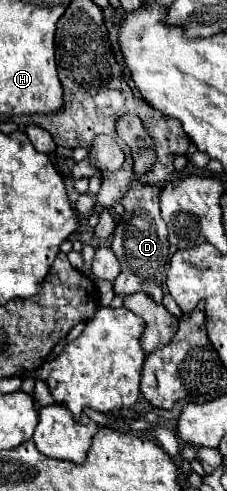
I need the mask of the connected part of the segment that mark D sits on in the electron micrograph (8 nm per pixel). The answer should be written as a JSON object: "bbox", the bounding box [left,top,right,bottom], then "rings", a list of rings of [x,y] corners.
{"bbox":[112,181,168,303],"rings":[[[140,181],[132,183],[132,189],[124,195],[124,217],[118,221],[116,233],[112,237],[112,251],[118,257],[122,265],[122,273],[116,277],[112,283],[114,295],[126,297],[134,293],[146,293],[150,295],[156,303],[162,303],[162,279],[166,275],[166,265],[168,265],[168,233],[166,225],[160,217],[160,207],[158,207],[158,195],[160,187],[158,185],[142,185]]]}

